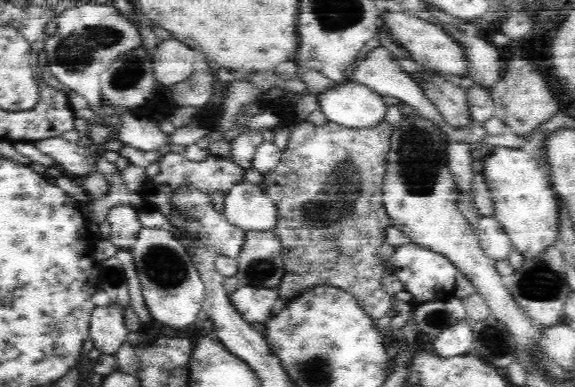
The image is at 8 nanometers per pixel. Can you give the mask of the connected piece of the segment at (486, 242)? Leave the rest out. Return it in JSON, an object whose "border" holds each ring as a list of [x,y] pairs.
{"border":[[[482,215],[475,232],[480,242],[480,248],[495,261],[507,259],[515,249],[509,235],[494,218],[494,215]]]}

